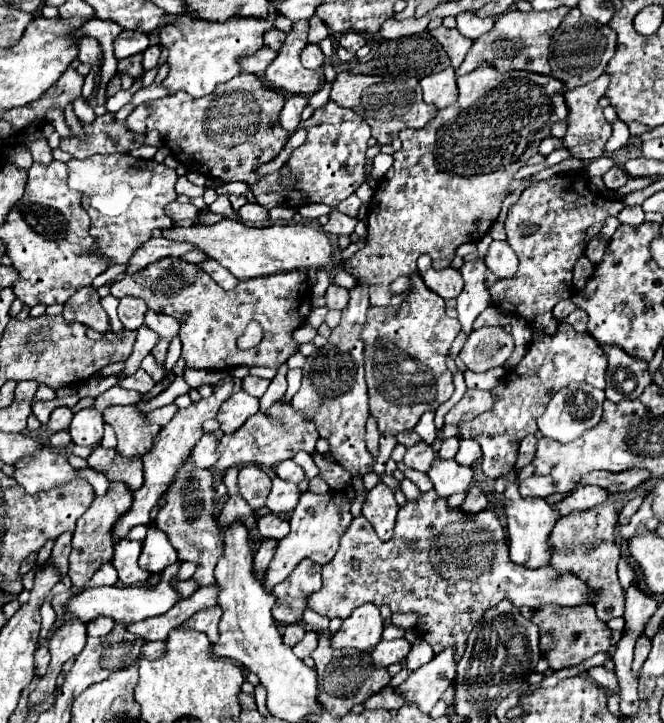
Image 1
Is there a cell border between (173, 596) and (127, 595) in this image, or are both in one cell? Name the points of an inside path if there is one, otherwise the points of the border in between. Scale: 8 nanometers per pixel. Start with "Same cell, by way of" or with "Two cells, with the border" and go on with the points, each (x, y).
Same cell, by way of (150, 597)

